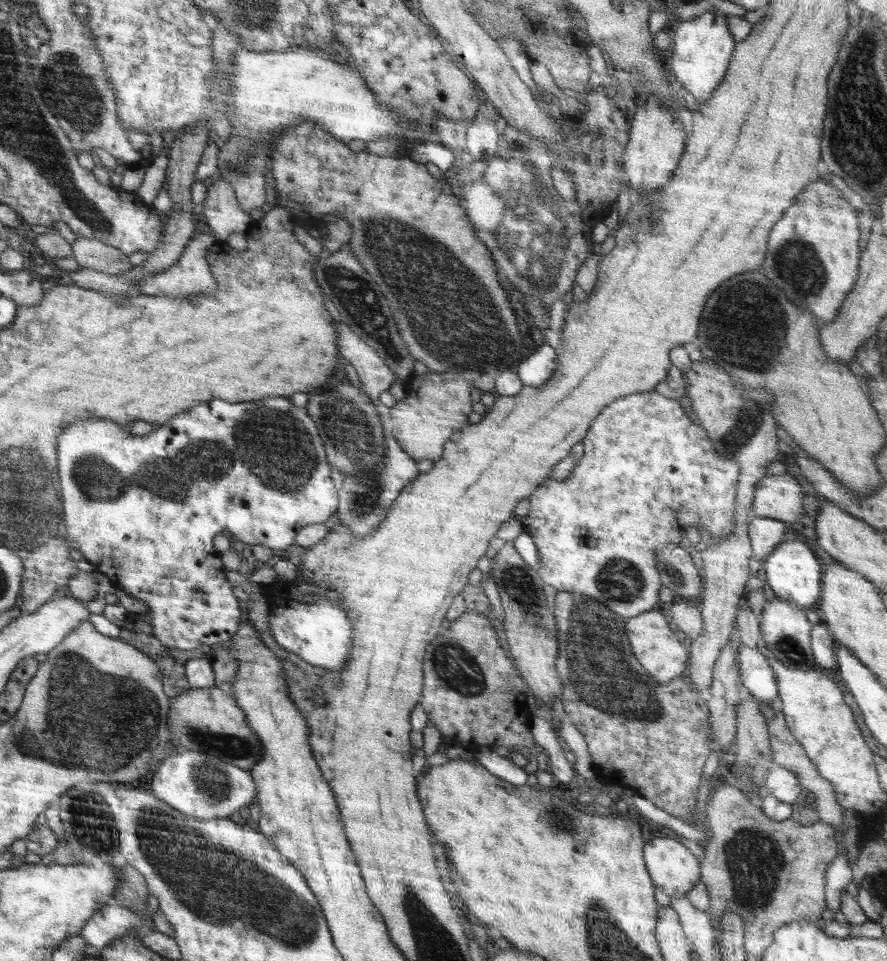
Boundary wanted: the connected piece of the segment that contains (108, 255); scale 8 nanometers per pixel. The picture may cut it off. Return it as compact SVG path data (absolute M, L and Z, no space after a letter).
M79 238L71 246L74 260L81 267L108 274L120 274L132 267L128 255L104 242Z

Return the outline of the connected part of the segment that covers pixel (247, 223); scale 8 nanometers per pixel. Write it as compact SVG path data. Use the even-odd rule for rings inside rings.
M210 178L206 184L207 196L202 211L205 220L201 226L216 237L218 242L226 243L232 233L245 235L253 223L249 215L242 211L230 183Z

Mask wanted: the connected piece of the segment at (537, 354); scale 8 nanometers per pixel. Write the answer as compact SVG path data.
M544 343L518 366L517 375L524 385L540 387L548 382L558 368L558 352Z

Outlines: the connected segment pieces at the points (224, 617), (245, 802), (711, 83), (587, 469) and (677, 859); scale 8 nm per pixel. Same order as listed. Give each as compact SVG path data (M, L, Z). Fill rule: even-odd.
M282 396L254 400L254 402L236 402L236 404L230 404L226 400L202 402L196 408L173 416L170 422L153 430L152 434L146 436L126 436L124 430L110 420L80 420L68 426L66 432L62 432L62 440L58 440L58 468L62 497L64 497L65 521L69 529L69 545L79 550L83 559L92 564L96 571L104 574L112 582L113 589L119 588L122 592L148 604L153 632L168 648L194 650L202 649L202 646L222 644L226 640L231 640L232 635L236 634L242 616L232 586L228 582L178 582L178 580L208 580L212 576L214 578L224 576L222 560L212 548L212 538L216 538L217 535L227 533L233 539L248 545L264 545L273 550L284 550L296 543L297 532L301 528L308 527L309 524L329 524L328 518L334 516L339 506L339 494L336 494L336 486L330 480L330 466L326 462L323 440L318 434L315 422L306 414L306 410L292 406L288 398ZM180 544L182 544L182 558L200 558L198 562L204 564L186 564L188 560L180 560Z
M177 751L159 762L152 776L154 796L188 816L204 820L226 819L228 816L238 816L238 812L242 812L242 808L250 808L250 804L258 804L259 790L250 769L230 764L229 760L220 758L218 754Z
M707 10L690 20L680 21L671 29L673 44L668 57L668 67L679 86L689 90L703 103L712 98L729 70L730 59L736 50L736 39L729 28L727 18L717 10Z
M654 390L637 392L610 403L593 420L593 424L582 443L584 447L583 457L577 462L568 478L562 481L552 480L551 473L548 474L549 479L541 482L536 488L538 492L534 492L527 498L530 502L530 511L521 521L524 525L524 531L533 537L534 544L537 545L538 552L541 555L536 571L542 576L542 580L546 581L546 584L550 584L558 591L582 593L594 597L620 616L632 618L632 616L638 616L646 610L653 610L654 604L658 602L658 590L663 585L656 568L655 552L659 548L667 546L671 542L679 544L680 539L686 536L686 530L690 527L696 528L698 531L700 528L706 530L713 540L712 545L714 542L724 540L725 536L731 533L736 519L737 486L740 482L741 468L736 461L721 457L716 452L716 446L710 440L709 433L704 430L704 427L700 428L700 426L690 422L690 418L682 412L682 408L676 399L662 396L661 393Z
M661 831L648 840L645 861L654 884L669 895L678 892L678 897L684 897L700 880L698 860L669 832Z

